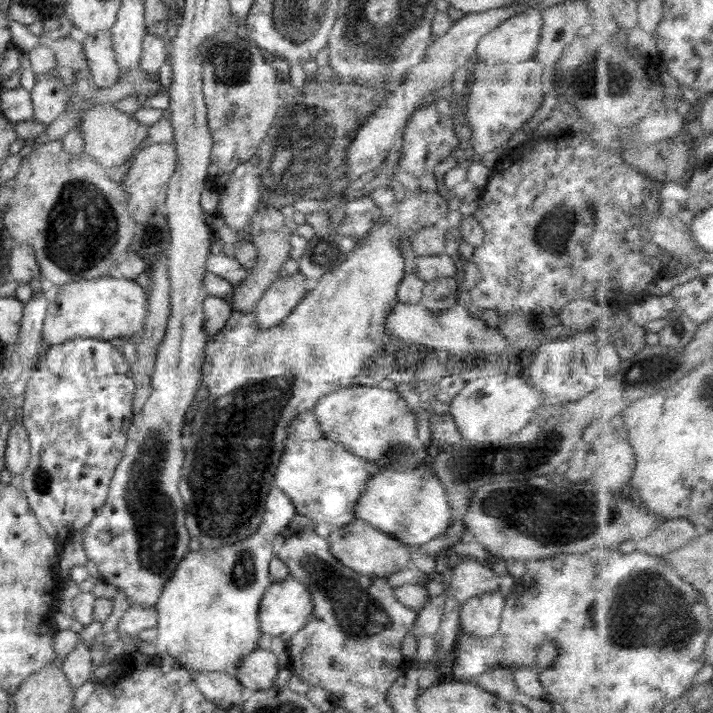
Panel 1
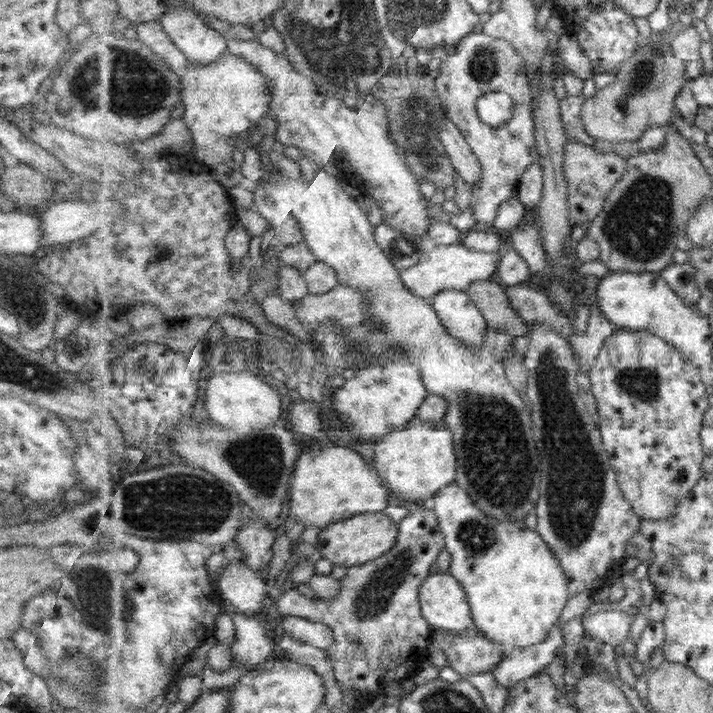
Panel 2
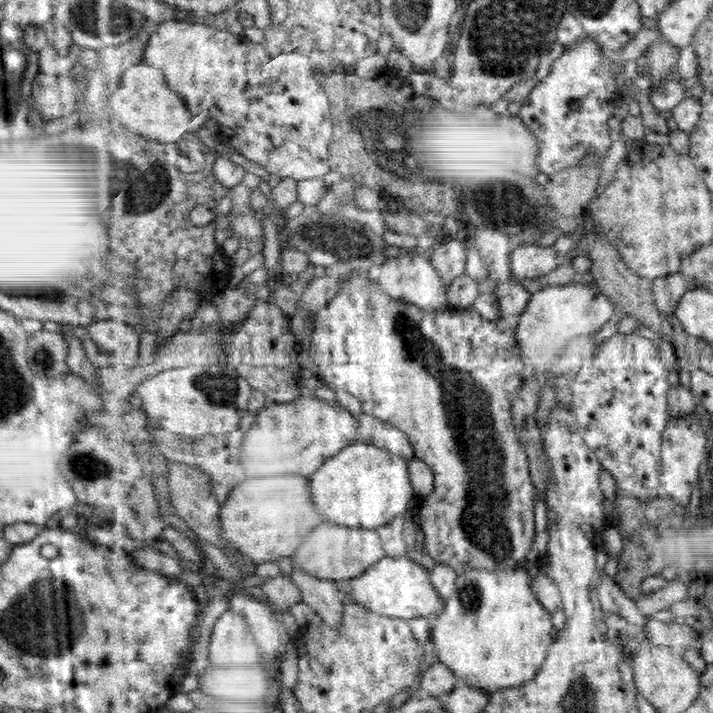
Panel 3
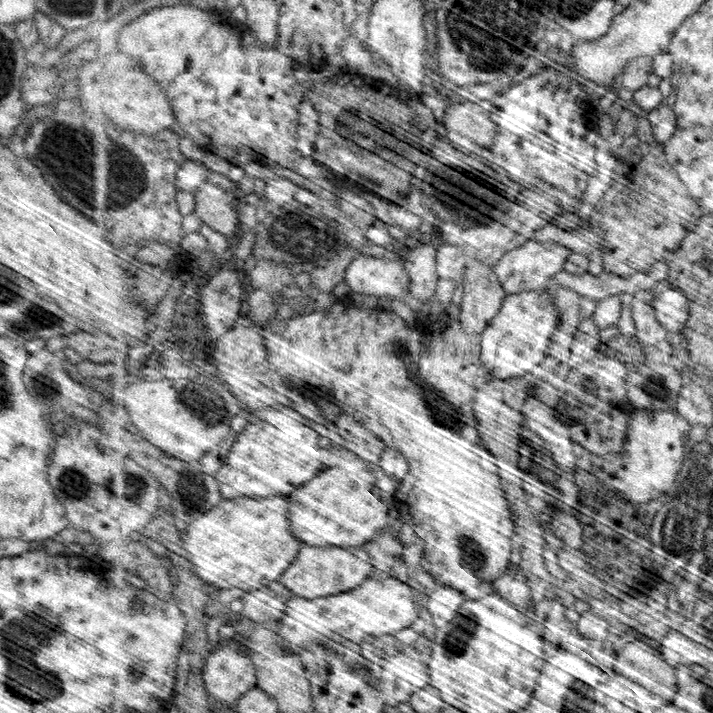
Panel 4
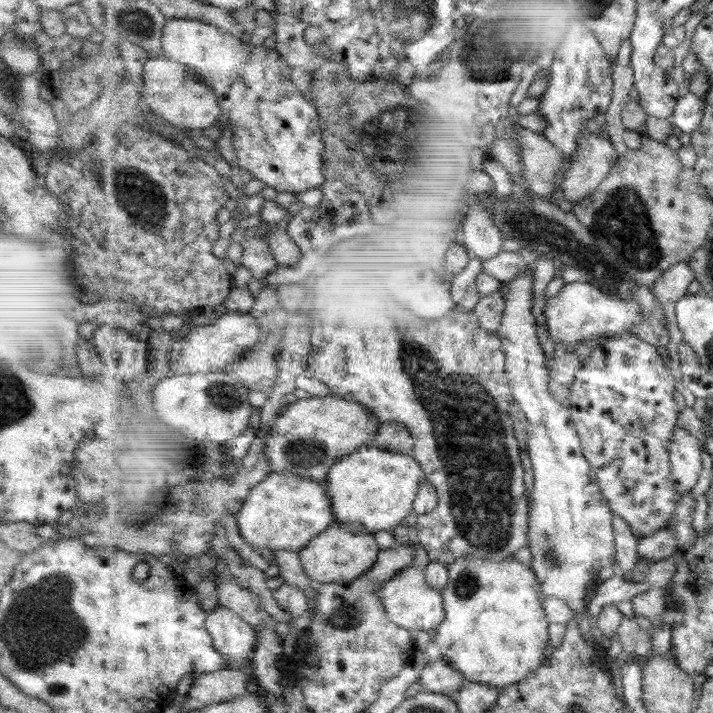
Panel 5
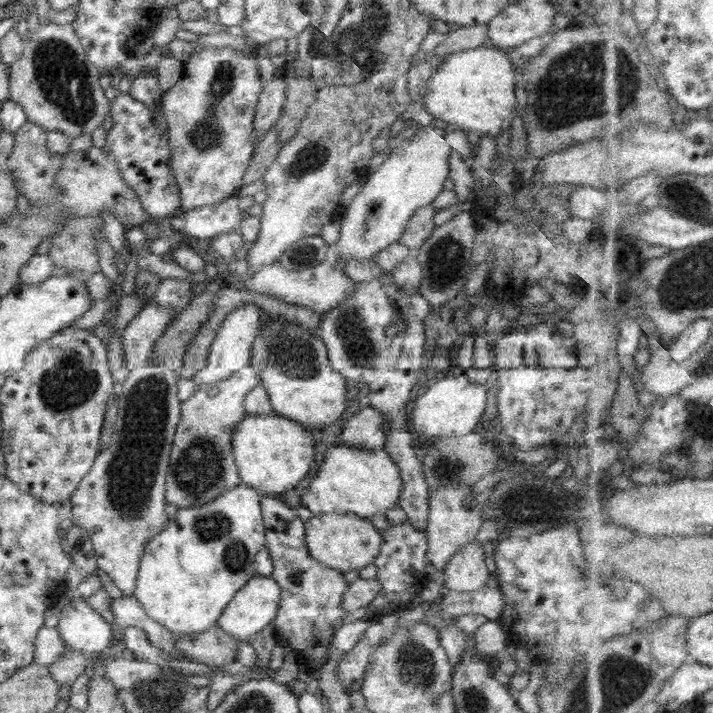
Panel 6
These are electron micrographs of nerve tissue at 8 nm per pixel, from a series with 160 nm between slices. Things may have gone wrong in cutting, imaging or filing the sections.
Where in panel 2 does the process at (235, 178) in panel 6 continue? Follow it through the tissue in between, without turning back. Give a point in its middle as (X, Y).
(482, 64)

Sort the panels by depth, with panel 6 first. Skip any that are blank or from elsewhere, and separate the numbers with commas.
6, 2, 1, 5, 3, 4

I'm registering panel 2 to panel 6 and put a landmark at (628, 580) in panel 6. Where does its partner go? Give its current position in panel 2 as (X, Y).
(81, 579)

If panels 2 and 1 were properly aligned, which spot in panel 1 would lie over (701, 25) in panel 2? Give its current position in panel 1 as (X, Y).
(17, 34)

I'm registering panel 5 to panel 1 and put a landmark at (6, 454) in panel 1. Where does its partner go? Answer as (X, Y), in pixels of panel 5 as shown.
(706, 454)

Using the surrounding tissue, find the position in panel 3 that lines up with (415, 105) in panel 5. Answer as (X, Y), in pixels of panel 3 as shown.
(422, 98)

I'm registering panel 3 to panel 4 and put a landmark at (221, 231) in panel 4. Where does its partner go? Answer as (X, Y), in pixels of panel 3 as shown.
(237, 232)

